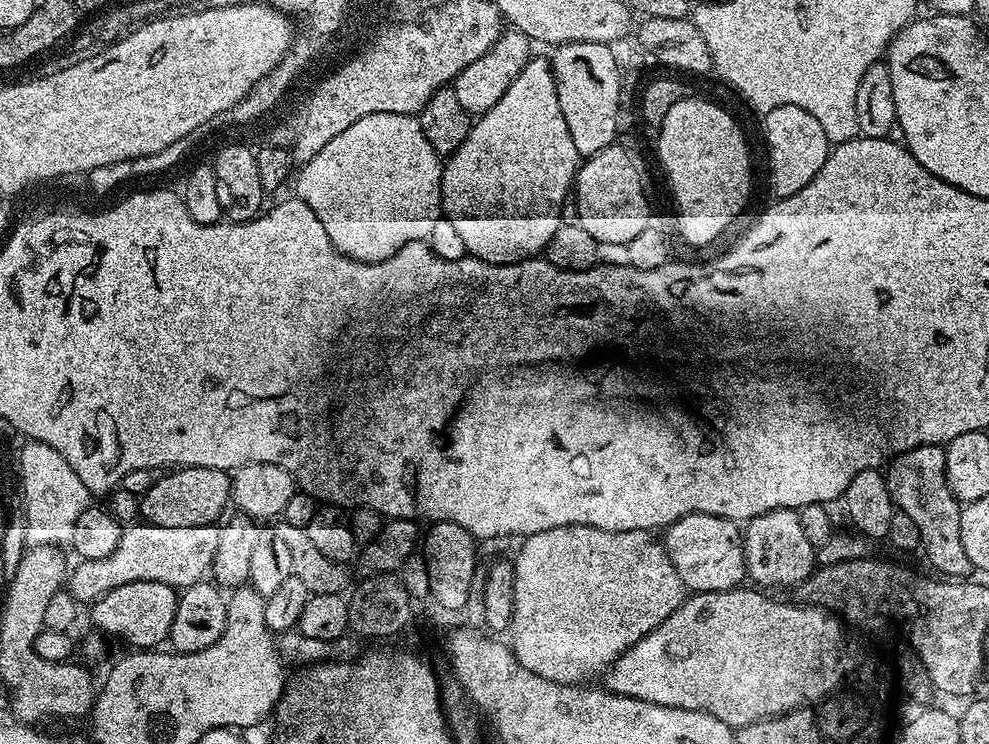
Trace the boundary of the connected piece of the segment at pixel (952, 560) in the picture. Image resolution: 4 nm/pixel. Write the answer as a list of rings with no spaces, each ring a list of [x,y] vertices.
[[[938,444],[918,446],[904,452],[890,461],[886,468],[888,490],[897,509],[910,514],[910,519],[918,525],[922,552],[937,568],[935,571],[946,578],[964,578],[973,571],[966,549],[962,547],[962,505],[948,485],[946,454]]]

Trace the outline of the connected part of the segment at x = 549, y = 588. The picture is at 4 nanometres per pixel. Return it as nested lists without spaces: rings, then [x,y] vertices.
[[[562,526],[554,530],[546,530],[542,534],[523,537],[520,553],[514,559],[514,618],[510,629],[510,647],[516,660],[526,666],[526,670],[534,670],[534,674],[542,674],[542,678],[550,678],[559,684],[578,684],[585,678],[603,673],[634,642],[638,642],[646,634],[650,634],[686,599],[686,589],[682,578],[678,578],[678,570],[674,570],[674,562],[670,562],[668,551],[663,543],[654,538],[652,532],[607,532],[590,526]]]

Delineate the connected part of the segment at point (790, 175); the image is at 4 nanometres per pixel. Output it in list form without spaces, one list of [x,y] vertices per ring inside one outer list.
[[[797,104],[778,106],[763,113],[764,140],[768,143],[768,164],[772,167],[773,197],[783,198],[798,194],[822,170],[830,151],[830,142],[822,122],[812,112]]]

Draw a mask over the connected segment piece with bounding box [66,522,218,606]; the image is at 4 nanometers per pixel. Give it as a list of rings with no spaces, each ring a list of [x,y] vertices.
[[[133,522],[121,531],[118,546],[104,558],[81,559],[76,569],[66,576],[66,591],[77,605],[91,606],[110,590],[130,582],[162,582],[183,590],[201,583],[211,571],[218,526],[203,524],[198,527],[154,526],[147,522]]]

